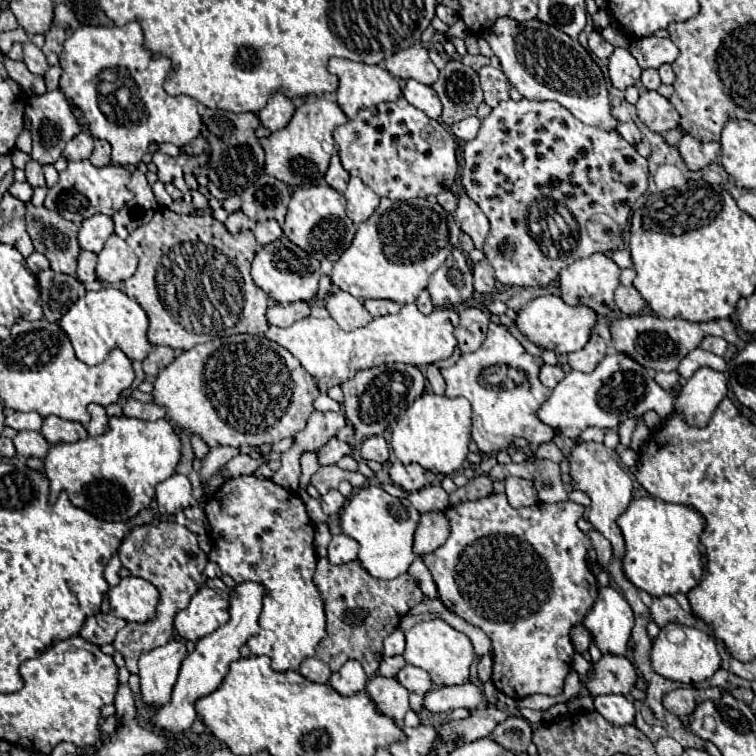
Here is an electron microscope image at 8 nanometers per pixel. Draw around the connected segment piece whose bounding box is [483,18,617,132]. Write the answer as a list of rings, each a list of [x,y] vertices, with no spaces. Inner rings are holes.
[[[499,18],[483,36],[495,56],[501,60],[501,68],[511,86],[527,100],[553,100],[567,108],[575,118],[601,130],[615,130],[617,118],[611,112],[607,80],[591,54],[565,32],[535,20],[515,22],[511,18]]]

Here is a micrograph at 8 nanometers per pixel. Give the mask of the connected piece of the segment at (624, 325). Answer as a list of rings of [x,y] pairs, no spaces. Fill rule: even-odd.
[[[621,316],[611,322],[613,346],[655,372],[677,370],[681,358],[685,358],[693,348],[701,344],[705,336],[721,336],[731,344],[739,342],[739,328],[735,320],[711,320],[711,322],[689,322],[683,318],[661,318],[661,316]]]

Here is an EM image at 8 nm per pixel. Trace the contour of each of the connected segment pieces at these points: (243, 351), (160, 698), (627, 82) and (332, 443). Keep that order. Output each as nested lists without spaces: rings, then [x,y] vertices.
[[[239,334],[229,338],[211,340],[207,344],[197,344],[191,350],[181,352],[167,368],[155,378],[153,398],[159,406],[165,406],[173,424],[199,434],[211,448],[215,446],[263,446],[277,444],[287,436],[295,436],[305,428],[309,416],[313,414],[313,400],[319,396],[317,382],[299,360],[265,336]]]
[[[169,640],[165,646],[153,648],[139,658],[141,696],[147,706],[155,708],[171,700],[171,690],[185,656],[185,642]]]
[[[615,48],[609,56],[609,78],[619,90],[625,90],[641,78],[641,66],[627,48]]]
[[[333,438],[321,448],[321,452],[317,452],[317,456],[319,456],[321,466],[325,466],[325,464],[335,464],[339,458],[343,458],[351,452],[353,452],[353,448],[347,442],[343,442],[339,438]]]

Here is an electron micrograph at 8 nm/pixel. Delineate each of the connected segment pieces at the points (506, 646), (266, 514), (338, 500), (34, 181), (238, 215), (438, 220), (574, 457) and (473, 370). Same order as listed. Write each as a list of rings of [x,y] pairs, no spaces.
[[[491,494],[491,496],[475,500],[475,502],[461,502],[457,506],[447,508],[445,514],[447,514],[447,518],[451,522],[451,536],[437,550],[421,556],[421,560],[431,570],[433,578],[435,578],[435,584],[437,584],[437,590],[439,590],[439,598],[447,606],[447,610],[455,612],[457,616],[461,616],[469,624],[481,628],[491,638],[491,642],[493,642],[493,660],[495,660],[493,678],[491,680],[497,686],[497,690],[505,692],[511,698],[525,698],[525,696],[531,696],[531,694],[559,696],[563,692],[563,684],[565,684],[565,678],[567,678],[567,674],[571,670],[571,662],[573,662],[573,654],[575,654],[571,638],[569,638],[571,628],[583,622],[583,618],[591,610],[591,606],[593,606],[593,602],[597,598],[597,590],[599,590],[599,584],[597,584],[597,580],[595,580],[595,576],[593,576],[593,572],[589,568],[589,562],[585,558],[587,550],[591,548],[591,540],[577,528],[577,520],[583,516],[583,506],[581,504],[575,504],[571,500],[555,502],[555,504],[537,502],[533,506],[521,508],[521,510],[511,508],[505,494]]]
[[[237,476],[223,482],[223,486],[207,500],[205,516],[209,520],[213,540],[213,548],[207,554],[209,562],[215,562],[223,574],[229,574],[235,580],[235,584],[239,584],[239,574],[247,574],[245,580],[259,582],[267,590],[259,616],[261,632],[247,640],[249,650],[257,656],[269,656],[271,668],[277,672],[299,670],[305,658],[315,656],[315,648],[325,636],[323,600],[313,582],[313,572],[317,566],[317,552],[313,546],[315,524],[309,520],[303,500],[295,492],[281,488],[273,480],[261,480],[257,476]]]
[[[331,490],[329,494],[325,494],[325,496],[321,498],[321,506],[323,506],[325,516],[335,516],[335,514],[339,514],[339,510],[343,508],[343,504],[345,504],[345,498],[341,496],[339,490]]]
[[[29,160],[27,162],[27,168],[25,168],[25,174],[27,174],[27,182],[37,188],[37,186],[45,186],[45,178],[43,178],[43,168],[41,164]]]
[[[237,210],[237,212],[229,214],[229,218],[227,218],[225,226],[227,226],[227,230],[229,230],[229,232],[237,234],[237,232],[241,232],[241,230],[253,230],[256,226],[256,222],[249,220],[241,210]]]
[[[381,198],[377,210],[363,224],[343,256],[333,264],[331,280],[355,298],[389,298],[399,304],[415,302],[429,276],[449,256],[449,212],[437,202],[417,198],[409,202]]]
[[[595,442],[577,444],[575,450],[571,452],[571,476],[575,478],[577,488],[583,490],[591,498],[587,520],[595,526],[597,532],[601,532],[611,542],[613,554],[617,558],[623,558],[625,542],[623,542],[621,528],[617,526],[617,518],[625,512],[625,508],[631,502],[633,482],[617,464],[617,452],[603,446],[603,444],[595,444]]]
[[[491,322],[489,324],[489,334],[487,334],[487,338],[485,338],[485,342],[481,344],[479,350],[475,350],[471,354],[463,354],[455,366],[441,370],[441,374],[443,374],[445,382],[447,382],[447,392],[445,394],[449,398],[465,396],[471,402],[471,406],[473,406],[473,430],[471,430],[471,438],[477,444],[479,452],[483,452],[483,454],[497,454],[499,450],[507,450],[511,446],[513,438],[517,438],[517,436],[525,438],[529,444],[553,442],[553,438],[555,438],[553,428],[549,428],[547,424],[543,424],[537,418],[537,410],[551,396],[551,390],[545,388],[541,384],[541,380],[537,378],[537,370],[543,364],[545,362],[539,356],[531,356],[519,344],[519,340],[509,334],[509,330],[505,326]]]

